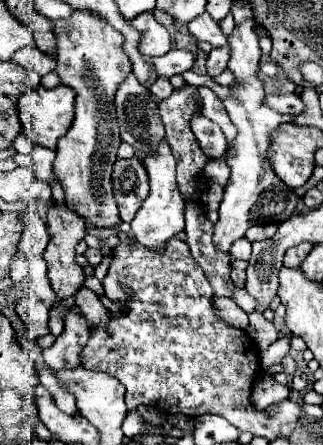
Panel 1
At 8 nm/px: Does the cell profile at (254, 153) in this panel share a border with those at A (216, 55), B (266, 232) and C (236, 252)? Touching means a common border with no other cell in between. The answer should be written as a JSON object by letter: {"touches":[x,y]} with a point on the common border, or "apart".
{"A":{"touches":[229,57]},"B":{"touches":[259,224]},"C":{"touches":[233,241]}}

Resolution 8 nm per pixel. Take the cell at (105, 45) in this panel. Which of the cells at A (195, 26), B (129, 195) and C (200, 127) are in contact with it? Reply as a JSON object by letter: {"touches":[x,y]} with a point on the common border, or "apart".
{"A":"apart","B":{"touches":[112,191]},"C":"apart"}

